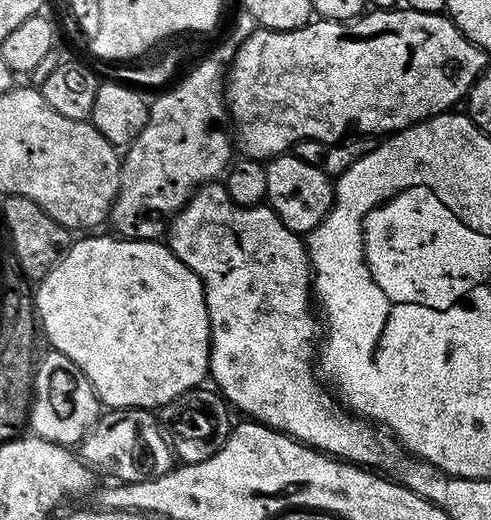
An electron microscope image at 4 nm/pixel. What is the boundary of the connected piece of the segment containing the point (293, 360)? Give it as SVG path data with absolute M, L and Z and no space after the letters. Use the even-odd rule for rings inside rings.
M206 193L199 194L190 200L190 206L178 212L174 223L170 227L170 239L168 238L168 246L174 255L180 261L184 261L184 265L188 265L202 279L202 284L206 287L206 304L210 310L210 328L212 329L212 344L210 349L210 374L213 382L217 382L221 388L221 394L227 402L230 402L236 409L237 407L244 412L256 417L260 422L267 423L276 427L278 430L296 438L310 446L324 451L330 455L340 457L342 459L351 459L354 463L382 463L386 459L386 447L382 443L378 443L378 435L366 423L361 423L358 419L353 419L350 415L341 415L334 408L334 403L325 395L323 388L316 381L311 369L310 358L314 355L314 323L316 317L308 309L308 285L306 285L306 254L304 248L300 248L299 242L302 239L301 234L290 231L285 227L283 219L277 211L266 205L259 205L246 215L243 219L238 219L235 223L217 223L213 215L214 207L210 204L210 199ZM294 391L310 391L310 395L314 395L314 399L310 399L310 403L306 403L306 399L298 399L298 393Z

